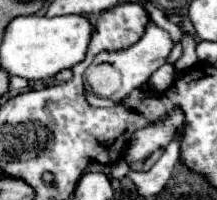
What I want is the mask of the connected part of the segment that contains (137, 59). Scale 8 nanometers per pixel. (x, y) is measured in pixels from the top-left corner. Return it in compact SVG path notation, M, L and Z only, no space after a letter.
M149 24L143 38L121 50L121 52L99 52L93 60L93 64L109 62L117 70L121 70L123 76L123 86L121 92L115 94L113 98L123 98L127 96L133 88L145 86L149 76L167 62L167 56L173 50L173 40L167 30L159 28L157 24Z

